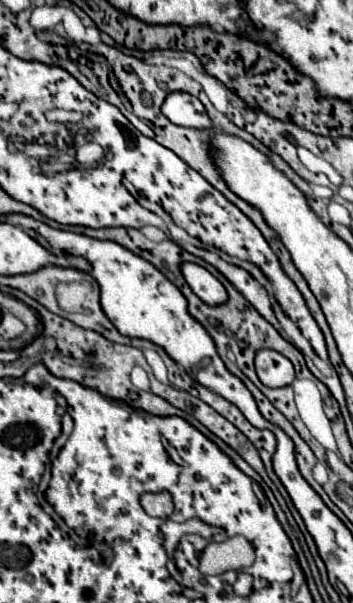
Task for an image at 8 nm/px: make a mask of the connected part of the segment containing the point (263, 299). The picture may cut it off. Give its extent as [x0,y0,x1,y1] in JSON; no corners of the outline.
[200,249,278,325]

